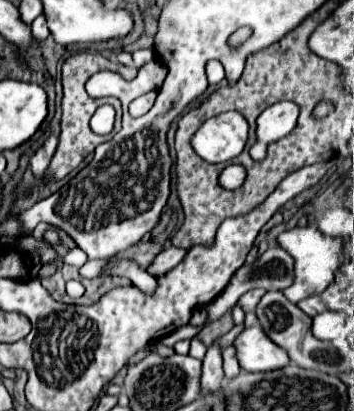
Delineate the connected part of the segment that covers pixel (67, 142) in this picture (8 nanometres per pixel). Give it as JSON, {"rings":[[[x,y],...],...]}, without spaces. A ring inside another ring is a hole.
{"rings":[[[77,53],[77,55],[69,57],[69,59],[63,63],[63,79],[61,79],[61,81],[63,81],[61,135],[59,135],[57,151],[55,151],[51,163],[49,163],[49,169],[45,171],[45,175],[43,175],[41,179],[45,179],[45,181],[59,181],[59,179],[63,179],[63,177],[69,175],[89,153],[93,153],[99,143],[109,141],[111,137],[114,137],[114,135],[120,131],[122,119],[120,100],[117,98],[93,99],[93,97],[89,97],[87,91],[85,91],[85,81],[87,81],[95,71],[101,71],[101,69],[115,71],[115,73],[119,73],[119,75],[121,75],[123,79],[127,79],[127,81],[135,79],[135,75],[137,75],[137,69],[135,69],[135,67],[125,67],[125,65],[121,65],[121,63],[113,63],[113,61],[105,59],[103,55],[91,55],[91,53]],[[103,103],[111,104],[116,111],[114,128],[111,133],[105,135],[105,137],[101,137],[101,135],[97,135],[97,133],[93,133],[93,131],[89,129],[89,119],[91,119],[93,111],[95,111],[99,105],[103,105]]]}

